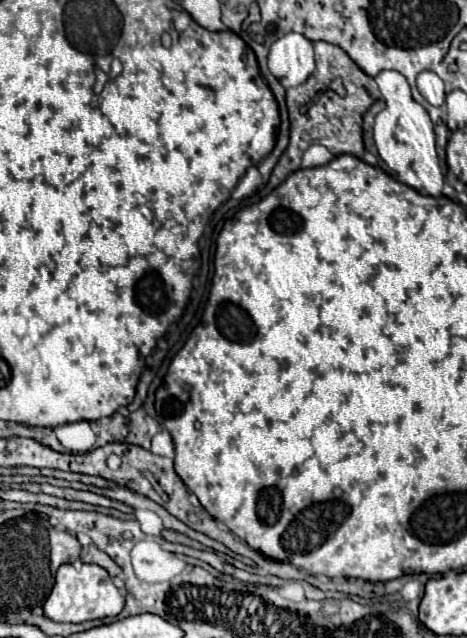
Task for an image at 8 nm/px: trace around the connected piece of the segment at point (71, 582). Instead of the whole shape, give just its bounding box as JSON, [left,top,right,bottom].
[44,564,124,622]

